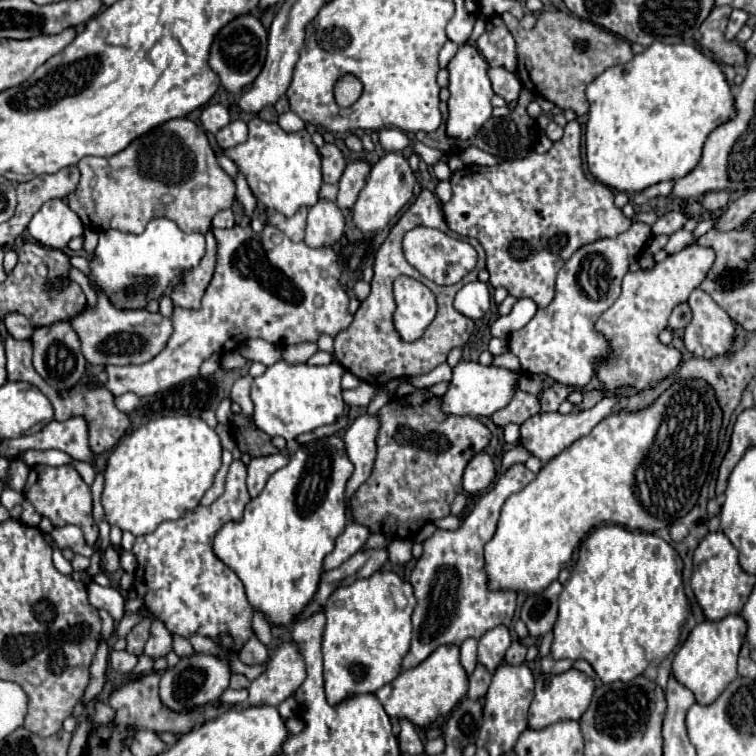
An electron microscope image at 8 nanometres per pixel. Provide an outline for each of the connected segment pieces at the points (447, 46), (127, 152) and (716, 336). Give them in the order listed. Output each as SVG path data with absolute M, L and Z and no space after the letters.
M448 40L441 48L438 56L439 66L441 69L447 67L449 61L453 58L458 50L458 45Z
M187 117L165 121L157 129L151 129L145 135L137 137L133 143L129 143L127 149L119 151L113 157L83 157L77 167L81 171L81 181L77 183L77 189L67 197L67 203L79 215L83 225L93 231L119 229L125 233L141 233L145 231L149 219L165 217L173 219L183 231L207 233L213 215L221 209L231 207L235 199L235 181L219 167L205 131Z
M701 289L689 295L689 307L693 317L685 327L685 347L695 357L717 357L729 351L735 335L735 327L729 315Z

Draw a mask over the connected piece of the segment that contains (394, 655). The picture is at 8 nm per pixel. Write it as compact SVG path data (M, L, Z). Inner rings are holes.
M375 571L371 577L357 579L351 585L337 587L325 607L327 625L323 631L323 679L325 695L331 705L337 705L353 693L375 693L385 683L401 673L401 661L409 651L411 641L411 613L417 599L411 583L403 581L393 571ZM397 595L405 597L405 605L397 603Z

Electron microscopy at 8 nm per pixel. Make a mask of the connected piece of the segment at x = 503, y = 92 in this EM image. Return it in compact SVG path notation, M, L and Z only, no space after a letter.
M495 67L495 69L489 69L487 75L489 75L491 83L493 83L493 91L499 97L503 97L507 103L517 101L519 93L521 93L521 81L517 79L515 73L505 71L503 67Z

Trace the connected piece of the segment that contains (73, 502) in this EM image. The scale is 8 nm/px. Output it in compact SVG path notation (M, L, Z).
M33 465L29 471L29 479L25 485L25 497L33 503L39 515L47 517L55 527L65 527L65 525L77 525L81 527L85 541L93 547L97 537L99 537L99 527L91 515L93 501L91 501L91 491L89 485L81 479L81 475L75 471L71 465L63 467L49 467L49 465Z

